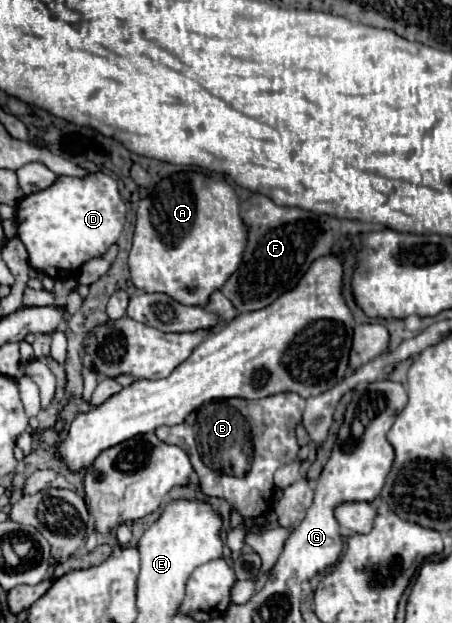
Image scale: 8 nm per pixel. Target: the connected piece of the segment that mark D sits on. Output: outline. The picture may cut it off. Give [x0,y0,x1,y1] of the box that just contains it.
[16,172,126,280]

